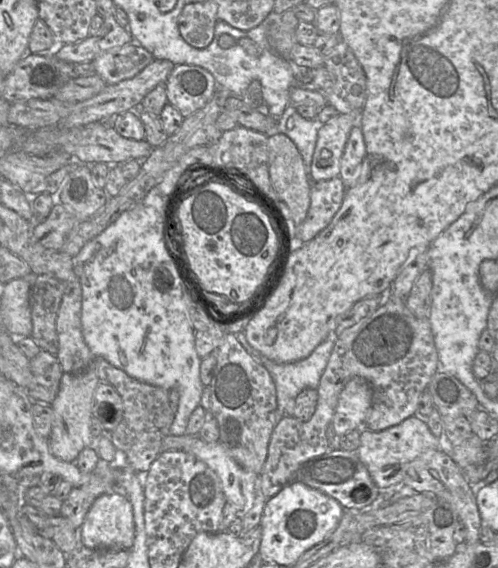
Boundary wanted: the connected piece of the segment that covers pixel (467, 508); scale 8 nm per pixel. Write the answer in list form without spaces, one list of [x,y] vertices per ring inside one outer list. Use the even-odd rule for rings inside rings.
[[[430,449],[405,466],[403,484],[410,486],[417,493],[431,493],[438,499],[443,499],[455,507],[458,521],[461,521],[466,529],[465,543],[475,544],[479,541],[481,518],[476,504],[476,486],[471,486],[465,479],[463,473],[452,458],[442,450]]]

